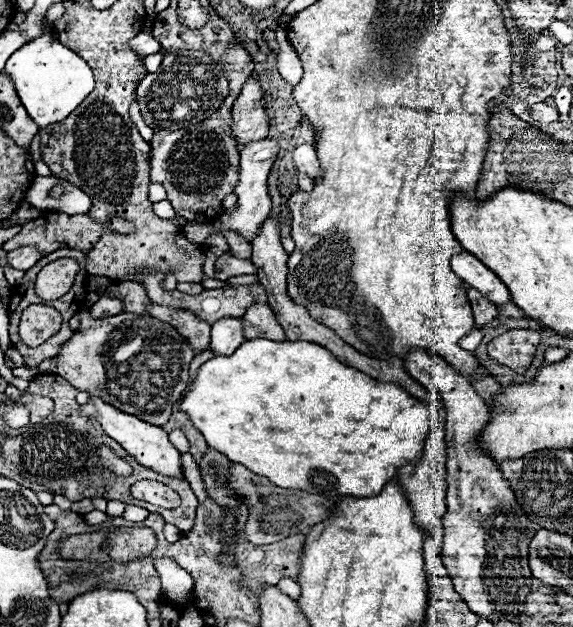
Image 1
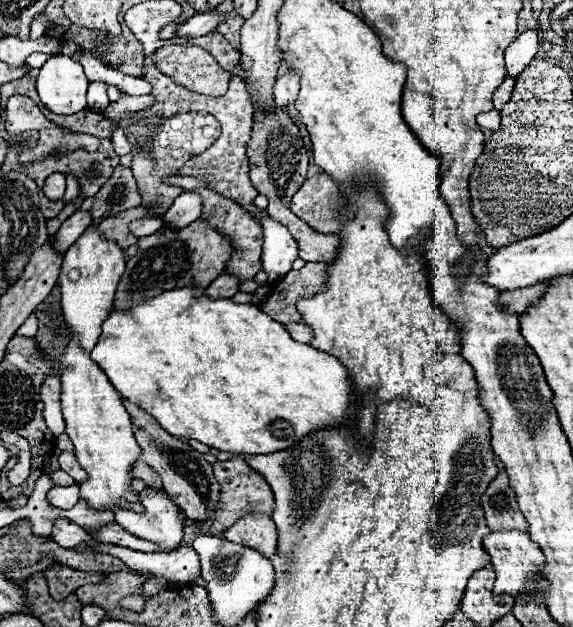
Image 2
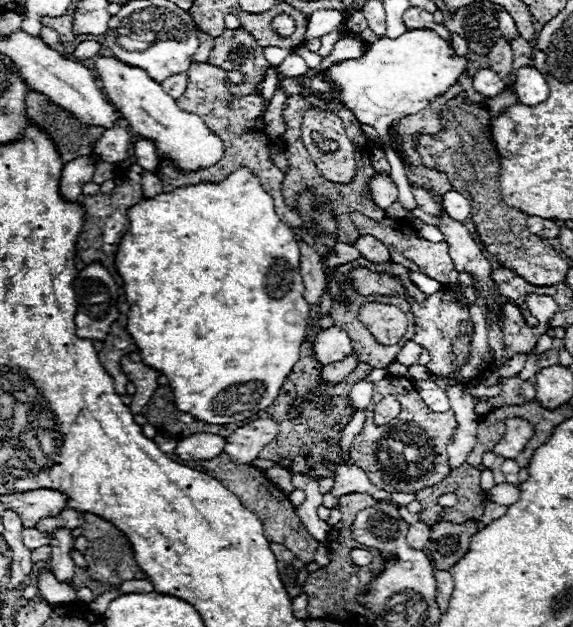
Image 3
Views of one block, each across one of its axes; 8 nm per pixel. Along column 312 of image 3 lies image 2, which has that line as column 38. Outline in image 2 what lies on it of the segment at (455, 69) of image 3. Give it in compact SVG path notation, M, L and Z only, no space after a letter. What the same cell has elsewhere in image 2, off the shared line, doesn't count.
M52 56L40 68L36 88L42 104L54 114L76 114L86 108L88 78L82 64L68 56Z

